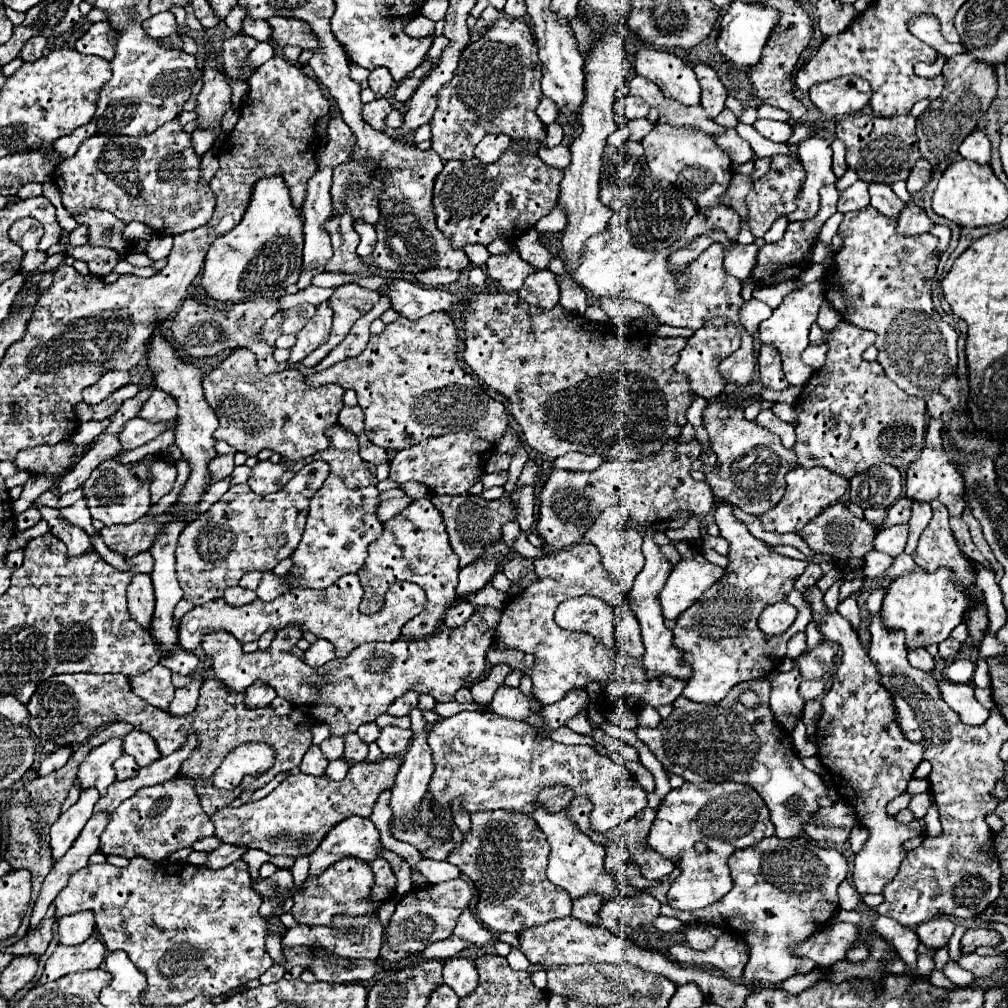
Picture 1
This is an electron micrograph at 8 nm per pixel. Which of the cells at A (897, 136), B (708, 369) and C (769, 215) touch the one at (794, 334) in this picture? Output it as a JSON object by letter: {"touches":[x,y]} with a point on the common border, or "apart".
{"A":"apart","B":"apart","C":"apart"}

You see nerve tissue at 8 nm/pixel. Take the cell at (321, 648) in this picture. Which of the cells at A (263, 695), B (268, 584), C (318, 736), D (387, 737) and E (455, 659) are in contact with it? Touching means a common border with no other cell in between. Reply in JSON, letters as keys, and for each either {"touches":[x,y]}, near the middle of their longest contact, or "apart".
{"A":"apart","B":"apart","C":"apart","D":"apart","E":{"touches":[316,667]}}

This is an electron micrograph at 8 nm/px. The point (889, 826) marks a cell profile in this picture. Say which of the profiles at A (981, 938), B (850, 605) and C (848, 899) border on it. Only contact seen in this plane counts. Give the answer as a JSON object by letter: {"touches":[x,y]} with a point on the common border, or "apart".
{"A":"apart","B":{"touches":[847,620]},"C":{"touches":[854,888]}}

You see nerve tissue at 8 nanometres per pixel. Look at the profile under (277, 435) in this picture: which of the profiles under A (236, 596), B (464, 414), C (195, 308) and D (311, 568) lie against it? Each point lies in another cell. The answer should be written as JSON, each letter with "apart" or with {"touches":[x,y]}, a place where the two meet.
{"A":"apart","B":{"touches":[322,384]},"C":{"touches":[256,361]},"D":{"touches":[329,440]}}

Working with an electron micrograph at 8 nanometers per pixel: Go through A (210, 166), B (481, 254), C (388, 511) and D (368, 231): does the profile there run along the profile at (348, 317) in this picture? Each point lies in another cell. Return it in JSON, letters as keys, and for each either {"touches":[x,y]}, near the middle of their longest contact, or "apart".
{"A":"apart","B":"apart","C":"apart","D":"apart"}

